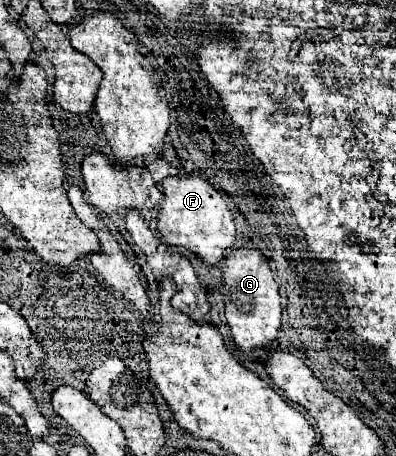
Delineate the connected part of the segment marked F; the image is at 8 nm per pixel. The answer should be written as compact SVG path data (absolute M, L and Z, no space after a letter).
M167 177L161 183L161 189L163 203L157 217L157 229L165 243L193 251L209 265L223 259L227 249L235 247L235 221L229 209L231 201L209 181L199 177Z

